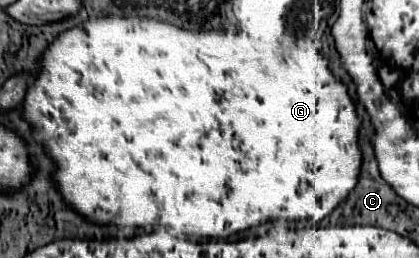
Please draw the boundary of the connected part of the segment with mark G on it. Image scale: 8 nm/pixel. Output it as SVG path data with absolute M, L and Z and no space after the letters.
M95 18L79 28L63 32L49 46L43 56L43 70L33 82L33 88L27 90L23 116L35 126L35 132L43 138L45 150L59 166L55 180L63 198L67 198L75 210L87 214L87 218L95 218L99 224L107 224L111 220L119 226L165 224L185 234L227 238L267 220L307 218L319 222L329 216L331 210L353 190L361 166L361 152L357 146L357 128L361 120L355 112L353 100L339 78L329 72L327 60L309 38L301 38L297 48L289 48L287 40L283 46L277 46L263 36L253 40L243 34L229 32L189 32L151 18Z

